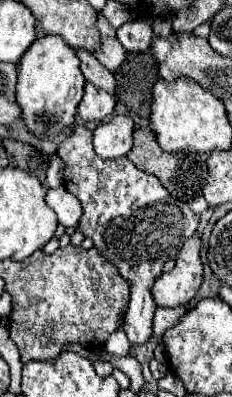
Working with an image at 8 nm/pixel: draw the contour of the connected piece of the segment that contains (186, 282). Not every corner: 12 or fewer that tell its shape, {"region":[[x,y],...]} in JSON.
{"region":[[201,236],[153,284],[157,306],[189,304],[203,278]]}

